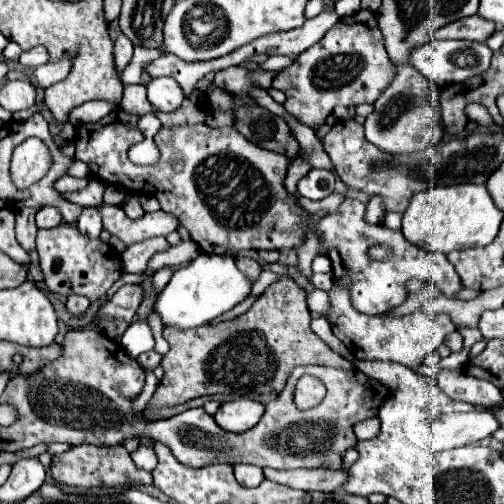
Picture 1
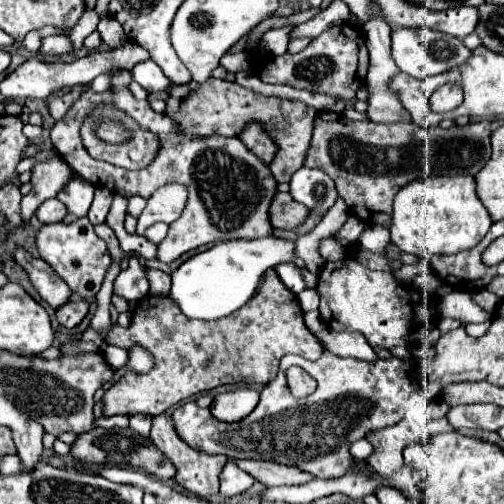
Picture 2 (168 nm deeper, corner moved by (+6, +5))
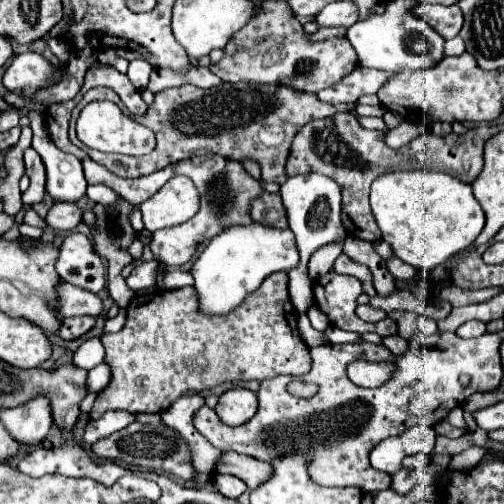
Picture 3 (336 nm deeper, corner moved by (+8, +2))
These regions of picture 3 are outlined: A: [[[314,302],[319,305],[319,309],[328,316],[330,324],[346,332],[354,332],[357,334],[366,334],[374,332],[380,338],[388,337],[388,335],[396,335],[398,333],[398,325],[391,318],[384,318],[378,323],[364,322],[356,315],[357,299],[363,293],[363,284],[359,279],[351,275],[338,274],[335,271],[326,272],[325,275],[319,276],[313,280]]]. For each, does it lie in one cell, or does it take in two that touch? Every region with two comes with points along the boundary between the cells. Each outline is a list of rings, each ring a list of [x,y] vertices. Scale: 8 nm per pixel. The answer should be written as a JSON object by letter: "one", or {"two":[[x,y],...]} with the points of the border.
{"A":"one"}

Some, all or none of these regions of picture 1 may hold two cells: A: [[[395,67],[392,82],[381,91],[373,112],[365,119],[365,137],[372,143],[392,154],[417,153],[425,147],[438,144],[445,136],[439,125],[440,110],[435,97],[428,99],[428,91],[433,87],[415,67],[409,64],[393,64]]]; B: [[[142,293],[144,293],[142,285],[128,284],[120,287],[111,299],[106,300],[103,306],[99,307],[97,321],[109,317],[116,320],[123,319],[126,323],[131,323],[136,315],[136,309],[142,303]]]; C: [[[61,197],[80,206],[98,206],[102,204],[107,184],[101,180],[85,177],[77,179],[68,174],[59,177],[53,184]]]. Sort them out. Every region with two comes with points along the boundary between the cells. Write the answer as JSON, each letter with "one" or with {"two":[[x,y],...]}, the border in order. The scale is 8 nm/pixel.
{"A":"one","B":"one","C":{"two":[[89,178],[83,188],[61,194]]}}

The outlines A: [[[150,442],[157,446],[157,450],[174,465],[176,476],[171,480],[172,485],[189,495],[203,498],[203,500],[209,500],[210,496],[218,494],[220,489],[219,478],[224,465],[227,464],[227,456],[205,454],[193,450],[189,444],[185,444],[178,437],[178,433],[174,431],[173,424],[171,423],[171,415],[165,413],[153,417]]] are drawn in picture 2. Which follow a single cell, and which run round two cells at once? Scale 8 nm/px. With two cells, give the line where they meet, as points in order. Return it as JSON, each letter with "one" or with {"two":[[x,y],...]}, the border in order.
{"A":"one"}

